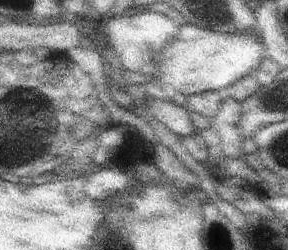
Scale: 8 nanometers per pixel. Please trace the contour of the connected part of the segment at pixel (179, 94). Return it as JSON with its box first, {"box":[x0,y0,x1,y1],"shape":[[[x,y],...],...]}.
{"box":[154,23,266,99],"shape":[[[184,23],[177,37],[163,50],[154,77],[160,79],[160,86],[178,99],[208,91],[230,88],[239,80],[252,74],[266,56],[262,38],[252,31],[219,31]]]}

